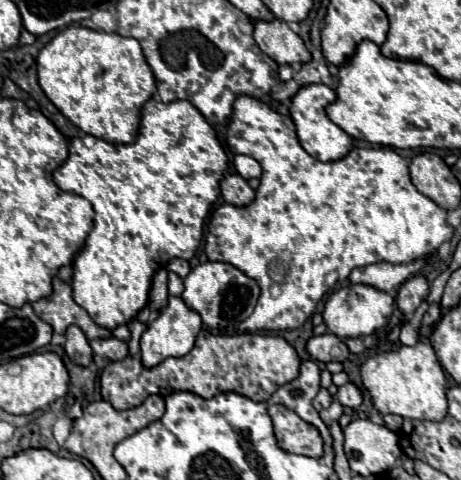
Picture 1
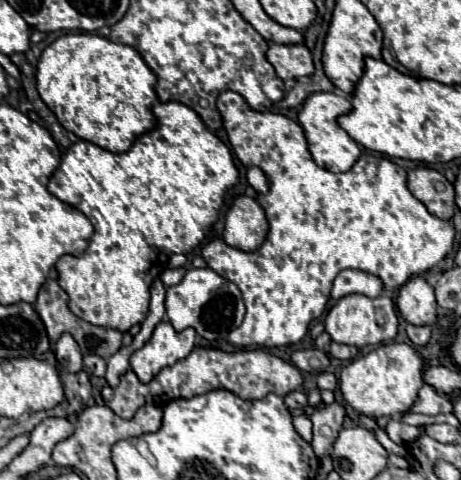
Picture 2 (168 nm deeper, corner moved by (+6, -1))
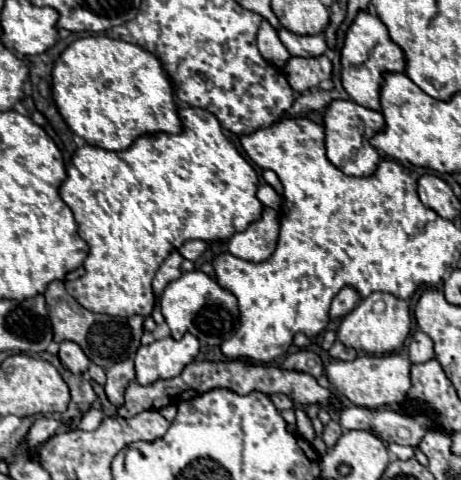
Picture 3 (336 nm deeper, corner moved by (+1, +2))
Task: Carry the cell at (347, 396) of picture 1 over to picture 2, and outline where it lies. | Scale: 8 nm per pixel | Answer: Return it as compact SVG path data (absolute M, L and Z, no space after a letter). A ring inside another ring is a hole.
M332 403L324 409L316 409L310 417L312 421L312 449L316 453L316 457L326 457L332 449L332 443L336 441L340 429L342 429L342 421L344 421L344 407L340 403Z

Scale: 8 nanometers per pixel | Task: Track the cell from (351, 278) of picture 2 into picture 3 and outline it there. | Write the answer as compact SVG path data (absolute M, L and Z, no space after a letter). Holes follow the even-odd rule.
M345 286L339 290L339 294L333 298L331 304L331 316L333 318L341 318L345 314L349 314L359 302L359 292L353 286Z

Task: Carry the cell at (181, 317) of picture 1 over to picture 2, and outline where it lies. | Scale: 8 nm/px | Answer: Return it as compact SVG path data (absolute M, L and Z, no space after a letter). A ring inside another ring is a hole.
M162 321L154 329L152 339L130 357L132 371L142 383L150 383L152 377L158 375L164 367L170 367L176 361L184 359L194 349L194 339L194 329L176 333L168 321Z

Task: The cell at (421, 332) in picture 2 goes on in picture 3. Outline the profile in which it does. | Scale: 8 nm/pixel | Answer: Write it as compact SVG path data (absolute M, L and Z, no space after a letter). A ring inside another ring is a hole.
M417 330L411 336L411 342L409 342L409 358L411 358L411 362L413 364L421 364L421 362L431 360L433 356L435 356L435 352L433 352L433 340L425 332Z

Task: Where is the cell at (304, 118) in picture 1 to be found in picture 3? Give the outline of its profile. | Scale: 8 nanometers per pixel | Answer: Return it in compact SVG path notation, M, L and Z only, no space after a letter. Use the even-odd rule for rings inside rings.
M333 100L323 112L325 126L325 148L327 158L333 166L337 166L347 176L367 176L375 172L377 162L381 160L377 150L369 144L371 134L383 126L383 116L375 110L359 106L353 100Z

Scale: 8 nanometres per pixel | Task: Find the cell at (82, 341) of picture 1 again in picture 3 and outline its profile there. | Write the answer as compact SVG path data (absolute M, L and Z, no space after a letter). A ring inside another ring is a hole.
M65 340L59 348L59 358L63 362L63 366L67 366L73 374L81 374L87 370L89 366L89 358L83 354L83 350L71 342L71 340Z

